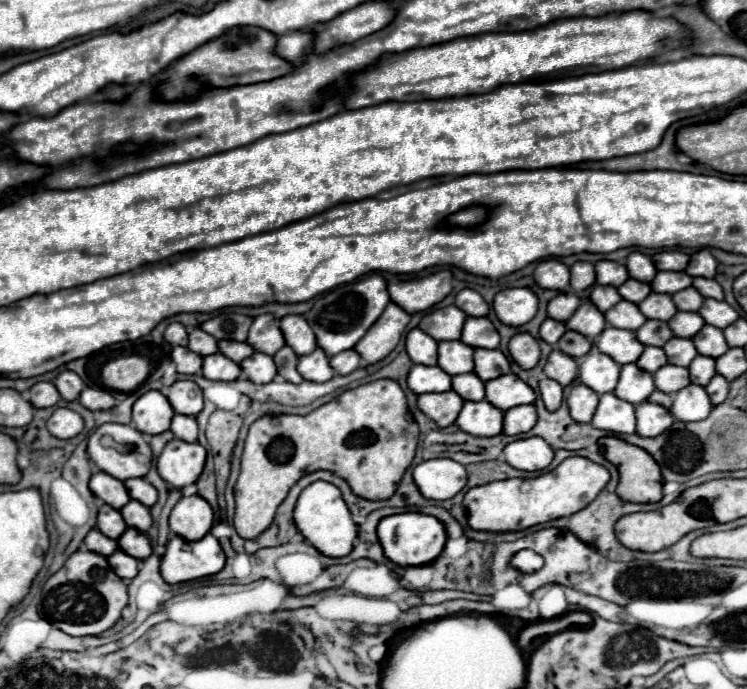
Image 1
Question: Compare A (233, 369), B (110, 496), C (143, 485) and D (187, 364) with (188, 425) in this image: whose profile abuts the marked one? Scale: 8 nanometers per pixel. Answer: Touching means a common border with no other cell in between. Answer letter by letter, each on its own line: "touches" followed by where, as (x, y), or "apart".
A: apart
B: apart
C: apart
D: apart

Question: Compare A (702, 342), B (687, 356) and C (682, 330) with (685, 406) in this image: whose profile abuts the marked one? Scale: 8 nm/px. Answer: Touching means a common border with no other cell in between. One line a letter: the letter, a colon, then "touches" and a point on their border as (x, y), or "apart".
A: apart
B: apart
C: apart

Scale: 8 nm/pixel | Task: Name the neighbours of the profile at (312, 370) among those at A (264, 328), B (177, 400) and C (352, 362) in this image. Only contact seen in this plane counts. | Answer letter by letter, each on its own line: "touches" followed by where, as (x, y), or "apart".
A: apart
B: apart
C: touches (331, 366)

